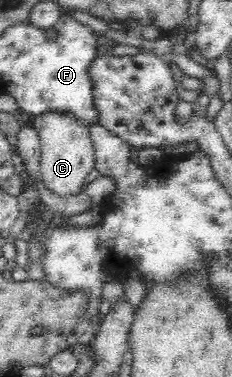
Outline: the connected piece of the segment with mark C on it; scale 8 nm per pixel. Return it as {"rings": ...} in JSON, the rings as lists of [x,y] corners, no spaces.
{"rings":[[[41,114],[30,119],[40,140],[40,173],[43,188],[59,200],[69,200],[73,196],[83,194],[87,188],[87,176],[95,166],[95,151],[90,130],[79,126],[72,118],[60,114]]]}

